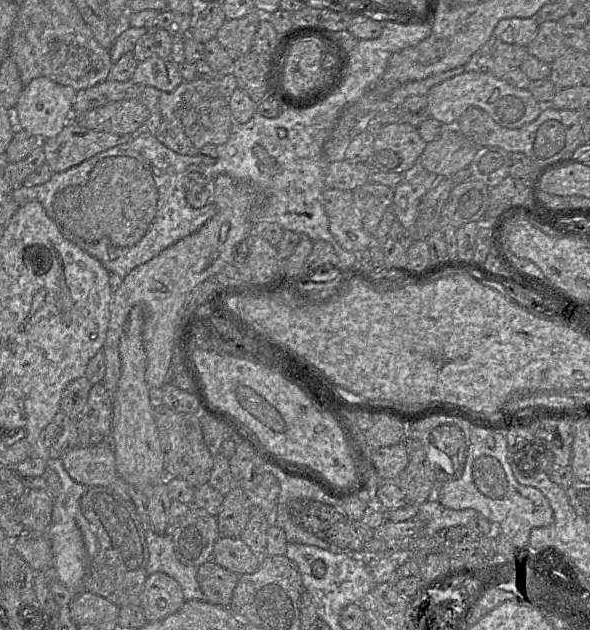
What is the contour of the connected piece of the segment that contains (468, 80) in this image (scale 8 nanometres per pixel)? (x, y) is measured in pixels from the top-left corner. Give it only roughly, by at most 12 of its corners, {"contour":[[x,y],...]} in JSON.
{"contour":[[465,71],[434,85],[430,117],[454,127],[480,108],[518,128],[544,107],[528,89]]}

